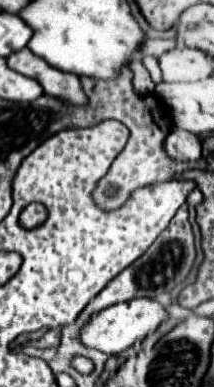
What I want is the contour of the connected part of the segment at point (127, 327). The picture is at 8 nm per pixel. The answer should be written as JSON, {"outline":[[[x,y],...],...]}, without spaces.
{"outline":[[[131,299],[125,303],[117,303],[101,313],[97,313],[81,331],[81,341],[89,347],[95,347],[105,353],[121,353],[129,347],[133,347],[137,341],[143,341],[147,335],[151,335],[161,323],[169,319],[169,311],[157,303],[155,299]]]}

